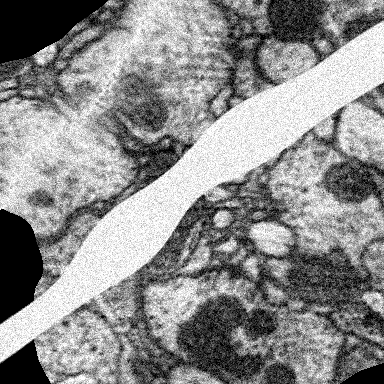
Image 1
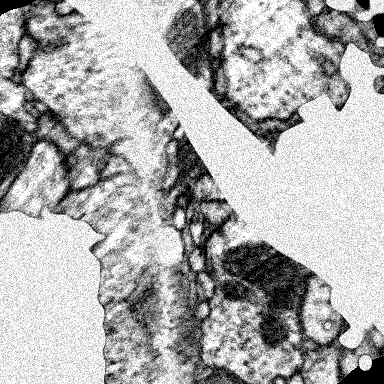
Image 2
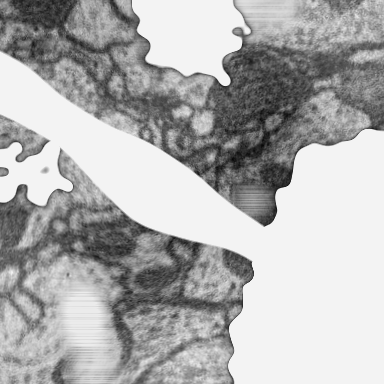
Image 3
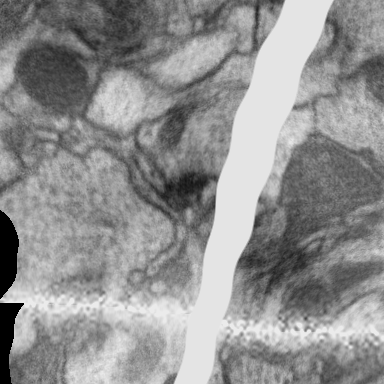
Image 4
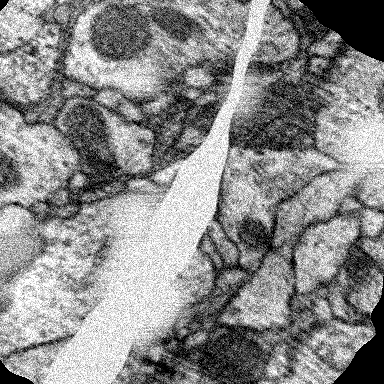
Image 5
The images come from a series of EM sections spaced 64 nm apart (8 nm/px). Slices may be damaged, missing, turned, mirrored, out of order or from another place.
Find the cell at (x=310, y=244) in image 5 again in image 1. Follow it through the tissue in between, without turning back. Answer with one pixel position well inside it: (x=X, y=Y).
(x=364, y=132)

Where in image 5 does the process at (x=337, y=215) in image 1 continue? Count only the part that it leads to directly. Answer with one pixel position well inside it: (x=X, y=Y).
(x=246, y=191)

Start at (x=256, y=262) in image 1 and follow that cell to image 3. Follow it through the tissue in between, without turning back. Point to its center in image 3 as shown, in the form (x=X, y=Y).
(x=231, y=146)

